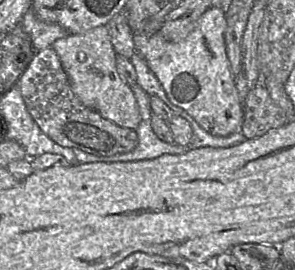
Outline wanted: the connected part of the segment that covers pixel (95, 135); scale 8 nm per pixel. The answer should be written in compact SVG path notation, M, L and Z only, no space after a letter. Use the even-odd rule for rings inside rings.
M53 47L35 53L18 85L28 112L40 129L57 144L99 157L126 153L137 145L135 130L105 119L80 102Z

